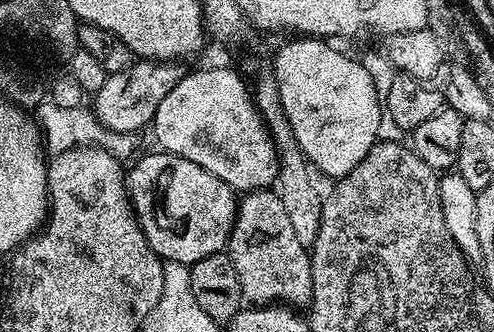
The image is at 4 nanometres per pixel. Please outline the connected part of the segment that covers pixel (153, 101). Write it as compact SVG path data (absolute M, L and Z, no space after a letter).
M135 60L129 68L109 74L105 84L101 84L101 88L93 95L95 120L113 133L135 134L142 126L150 127L155 121L161 100L173 92L175 85L184 76L184 67L179 66L182 65L175 62Z

